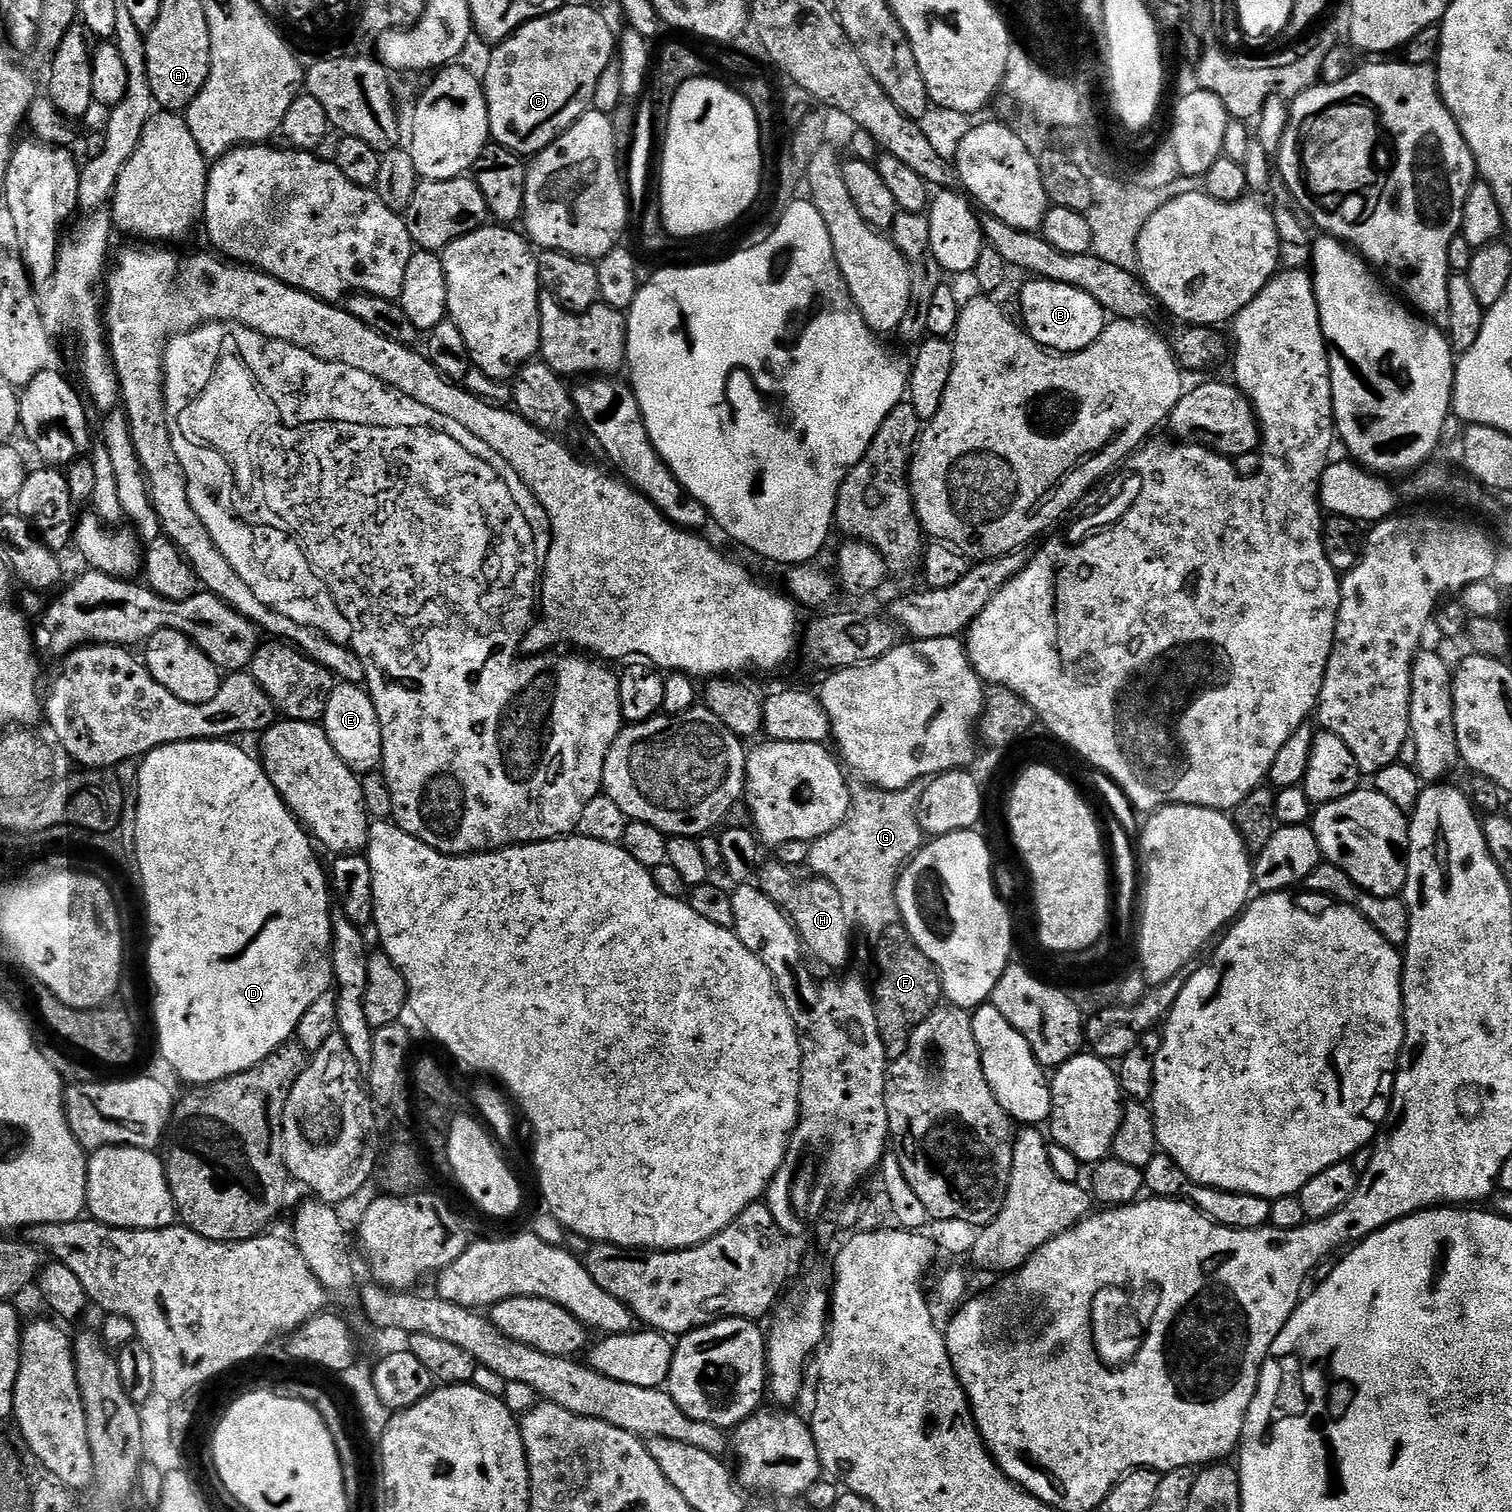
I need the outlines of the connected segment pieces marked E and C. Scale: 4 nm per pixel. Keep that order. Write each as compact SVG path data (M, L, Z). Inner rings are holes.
M337 683L333 687L322 717L322 727L338 758L342 758L342 762L346 762L353 772L363 774L375 772L382 765L382 726L369 693L359 686Z
M565 3L563 8L557 12L551 12L548 16L537 16L529 24L524 24L517 32L512 33L507 40L499 41L495 45L492 57L488 60L488 69L482 72L482 83L484 85L484 96L488 99L488 117L490 118L490 136L501 148L508 148L511 152L519 152L521 157L532 158L536 153L548 148L559 136L569 128L571 124L577 124L585 112L593 107L598 84L608 68L613 67L612 55L617 55L616 32L612 29L612 24L596 8L587 8L584 4Z

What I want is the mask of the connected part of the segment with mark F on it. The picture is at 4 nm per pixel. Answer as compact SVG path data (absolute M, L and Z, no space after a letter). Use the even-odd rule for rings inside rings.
M903 923L890 926L890 930L883 932L875 944L876 968L880 971L880 981L874 984L878 1034L889 1061L893 1061L906 1054L914 1030L922 1026L925 1018L941 1003L940 973L930 958L918 950Z

